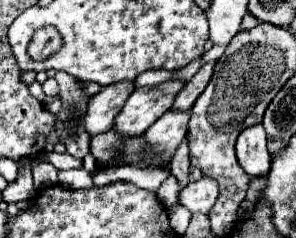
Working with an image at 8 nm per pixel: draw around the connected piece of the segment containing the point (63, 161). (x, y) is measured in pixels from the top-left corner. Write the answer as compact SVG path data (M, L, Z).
M45 152L37 156L35 160L47 160L51 162L57 170L69 170L69 168L83 168L83 160L77 160L69 154L57 154L57 152Z

